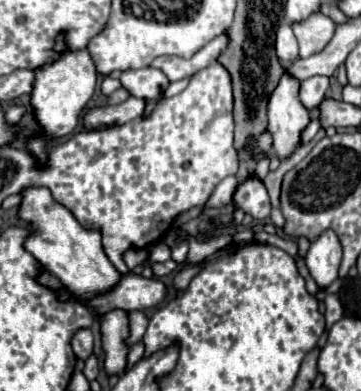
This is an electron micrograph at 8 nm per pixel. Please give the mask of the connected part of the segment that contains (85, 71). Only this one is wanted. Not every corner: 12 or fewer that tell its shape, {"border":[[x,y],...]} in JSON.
{"border":[[89,51],[35,71],[31,105],[43,127],[27,147],[47,143],[75,129],[95,91]]}

